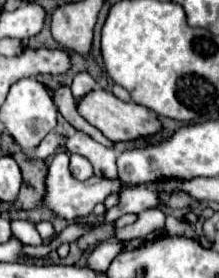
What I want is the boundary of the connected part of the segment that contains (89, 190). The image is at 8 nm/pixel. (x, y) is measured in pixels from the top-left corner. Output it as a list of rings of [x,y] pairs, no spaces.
[[[58,151],[54,155],[54,159],[50,161],[50,165],[48,165],[48,177],[44,179],[44,187],[46,187],[46,195],[44,195],[44,201],[40,205],[44,209],[50,209],[60,219],[74,221],[74,219],[90,215],[92,209],[98,203],[102,203],[110,193],[118,193],[122,187],[130,187],[130,185],[122,183],[122,181],[102,179],[102,177],[92,177],[92,179],[86,179],[86,181],[78,181],[68,171],[68,153],[66,151]]]

